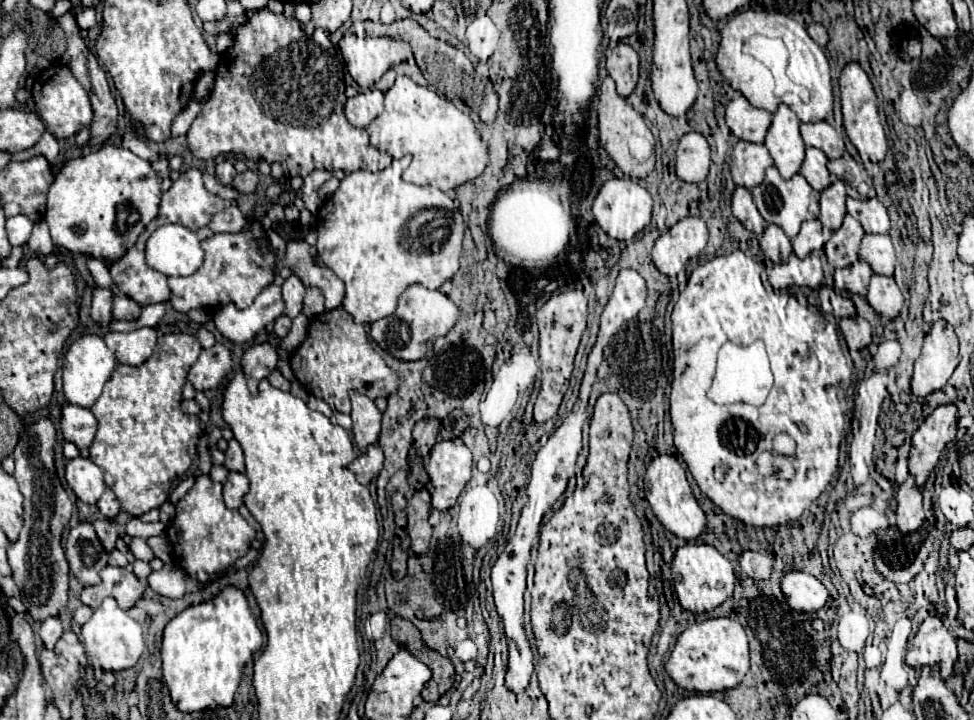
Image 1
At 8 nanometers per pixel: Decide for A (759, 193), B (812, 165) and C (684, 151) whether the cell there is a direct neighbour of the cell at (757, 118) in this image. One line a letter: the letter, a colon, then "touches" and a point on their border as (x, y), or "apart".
A: apart
B: apart
C: apart

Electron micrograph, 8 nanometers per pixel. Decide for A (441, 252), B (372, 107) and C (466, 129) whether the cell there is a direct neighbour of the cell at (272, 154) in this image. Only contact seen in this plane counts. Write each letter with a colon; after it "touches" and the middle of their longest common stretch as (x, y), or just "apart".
A: touches (372, 171)
B: touches (348, 120)
C: touches (376, 147)

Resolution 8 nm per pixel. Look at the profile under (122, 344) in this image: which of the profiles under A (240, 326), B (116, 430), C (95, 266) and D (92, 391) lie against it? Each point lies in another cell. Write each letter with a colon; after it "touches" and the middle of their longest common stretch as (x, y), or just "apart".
A: apart
B: touches (146, 360)
C: apart
D: touches (110, 349)

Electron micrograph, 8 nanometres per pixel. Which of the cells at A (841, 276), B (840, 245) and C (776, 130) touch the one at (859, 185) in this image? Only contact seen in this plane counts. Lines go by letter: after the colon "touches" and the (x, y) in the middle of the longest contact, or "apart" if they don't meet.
A: apart
B: apart
C: apart

